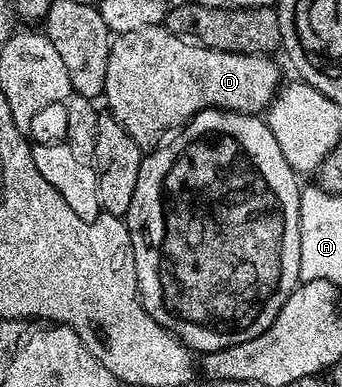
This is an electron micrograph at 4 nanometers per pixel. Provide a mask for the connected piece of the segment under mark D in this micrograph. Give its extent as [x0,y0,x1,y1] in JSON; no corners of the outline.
[102,24,280,150]

